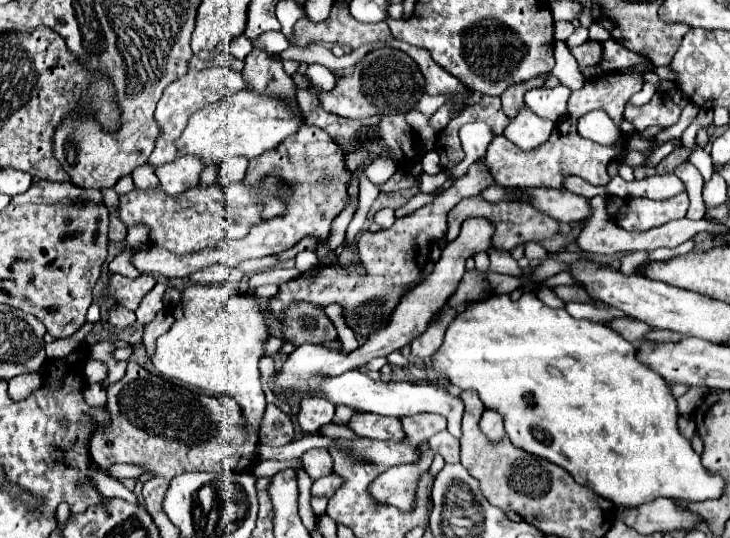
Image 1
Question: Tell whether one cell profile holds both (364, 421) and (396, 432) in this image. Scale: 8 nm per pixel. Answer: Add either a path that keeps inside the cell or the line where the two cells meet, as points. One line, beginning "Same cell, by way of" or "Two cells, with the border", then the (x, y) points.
Same cell, by way of (371, 429), (389, 421)

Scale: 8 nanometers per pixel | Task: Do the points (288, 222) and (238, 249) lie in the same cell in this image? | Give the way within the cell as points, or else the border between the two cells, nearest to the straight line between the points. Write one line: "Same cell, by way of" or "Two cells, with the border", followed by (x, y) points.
Same cell, by way of (259, 236)

